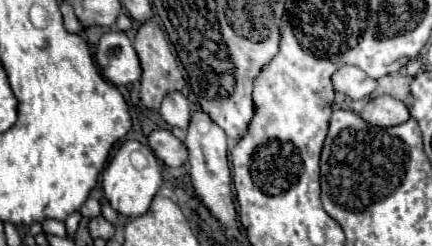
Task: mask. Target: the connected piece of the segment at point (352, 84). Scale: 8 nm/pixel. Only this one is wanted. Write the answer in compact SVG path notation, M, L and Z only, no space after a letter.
M352 65L338 67L332 75L332 85L336 91L340 91L352 99L364 99L376 89L376 81Z

